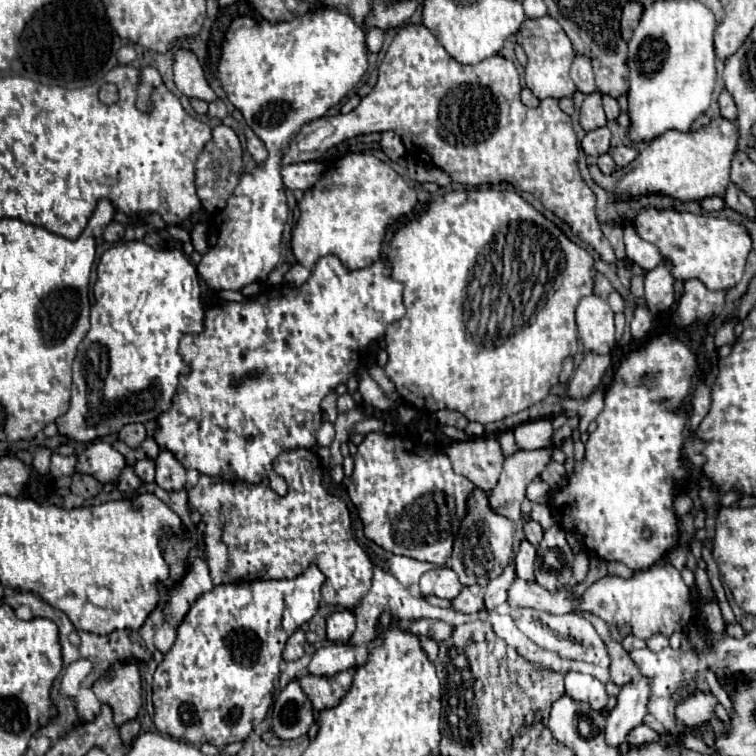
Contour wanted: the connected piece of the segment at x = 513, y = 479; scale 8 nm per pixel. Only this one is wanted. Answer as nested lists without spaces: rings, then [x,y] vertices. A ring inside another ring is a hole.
[[[548,449],[518,451],[506,457],[500,479],[488,495],[490,509],[516,523],[522,517],[522,503],[526,499],[528,483],[534,481],[550,461],[552,457]]]

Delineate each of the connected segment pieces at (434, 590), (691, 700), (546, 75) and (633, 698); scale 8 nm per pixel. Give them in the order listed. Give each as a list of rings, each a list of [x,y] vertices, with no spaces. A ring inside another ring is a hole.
[[[436,567],[432,571],[426,571],[420,577],[420,589],[424,595],[436,595],[442,599],[454,599],[462,585],[458,581],[458,575],[448,567]]]
[[[696,691],[694,695],[690,695],[688,699],[684,699],[684,701],[676,707],[676,719],[678,719],[686,729],[700,727],[704,721],[708,721],[708,719],[714,715],[716,703],[718,703],[718,699],[716,699],[712,693]]]
[[[546,17],[540,19],[526,19],[520,27],[520,31],[516,33],[516,41],[524,47],[528,63],[526,63],[526,87],[532,89],[532,93],[538,99],[562,99],[562,97],[572,97],[576,87],[570,79],[570,65],[576,57],[572,43],[568,39],[568,35],[562,31],[562,27],[558,25],[558,21]]]
[[[640,679],[638,685],[624,685],[618,693],[618,703],[608,715],[606,723],[606,743],[610,747],[620,747],[626,743],[628,733],[638,727],[646,715],[646,703],[650,695],[650,683]]]

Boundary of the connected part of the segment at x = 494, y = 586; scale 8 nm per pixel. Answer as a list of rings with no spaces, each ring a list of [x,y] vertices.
[[[510,563],[500,577],[492,579],[486,585],[486,593],[484,593],[484,609],[486,611],[492,611],[492,609],[496,609],[498,605],[502,605],[506,601],[506,587],[510,587],[510,583],[514,581],[514,577],[516,577],[514,565]]]

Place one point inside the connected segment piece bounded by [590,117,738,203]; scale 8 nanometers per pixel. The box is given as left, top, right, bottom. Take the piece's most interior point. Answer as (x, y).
(690, 166)

